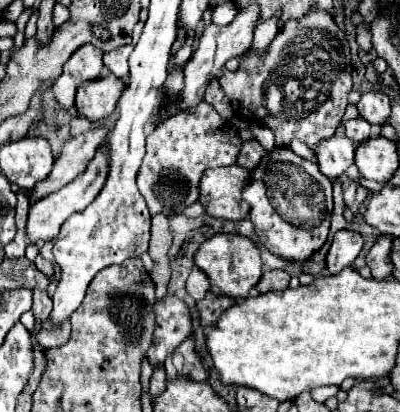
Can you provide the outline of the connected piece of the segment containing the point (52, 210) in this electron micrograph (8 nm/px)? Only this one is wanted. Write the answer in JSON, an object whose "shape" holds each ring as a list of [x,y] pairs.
{"shape":[[[102,144],[98,150],[96,150],[96,156],[92,158],[92,162],[88,164],[88,168],[76,176],[70,184],[66,184],[62,190],[50,194],[48,198],[42,198],[40,202],[32,204],[30,206],[30,212],[28,212],[28,224],[26,224],[26,234],[28,234],[28,242],[32,244],[38,244],[42,240],[52,240],[56,238],[60,226],[74,214],[74,212],[80,212],[84,210],[102,190],[104,182],[106,182],[106,176],[108,176],[108,166],[110,166],[110,148],[108,144]]]}

